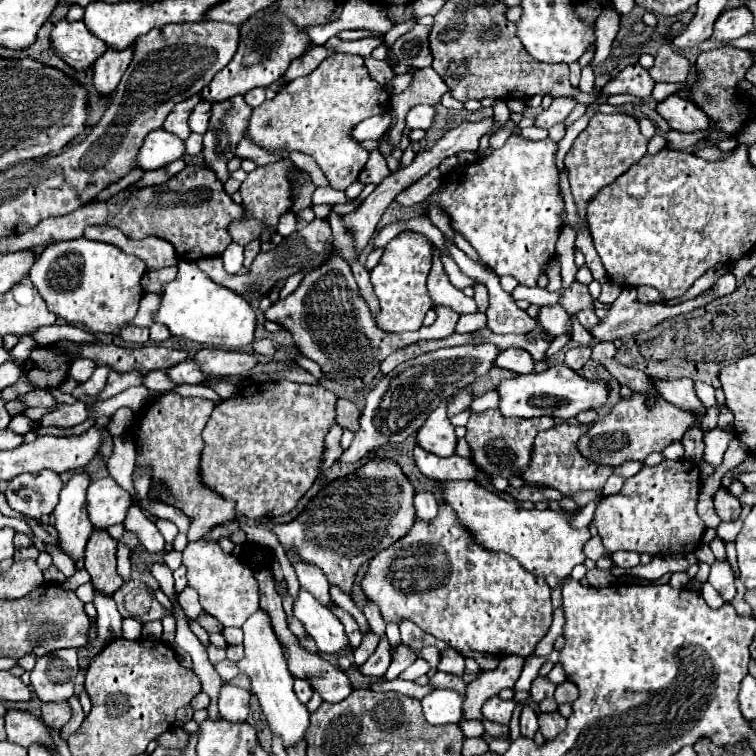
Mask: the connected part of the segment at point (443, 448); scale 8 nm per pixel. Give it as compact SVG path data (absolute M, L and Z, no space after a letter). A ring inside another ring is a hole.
M448 400L440 402L440 406L428 416L424 426L416 434L416 444L436 456L452 456L456 448L454 428L446 416Z

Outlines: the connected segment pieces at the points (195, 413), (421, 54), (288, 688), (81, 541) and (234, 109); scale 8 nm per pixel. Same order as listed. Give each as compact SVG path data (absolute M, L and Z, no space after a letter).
M168 392L158 400L150 400L138 414L140 424L130 430L130 436L138 450L136 462L142 466L150 466L154 484L164 482L166 492L172 492L172 496L162 498L168 504L180 506L180 510L190 516L192 528L188 530L188 540L200 540L216 524L226 524L234 520L234 504L204 486L196 470L200 452L204 448L200 432L204 430L214 406L216 404L208 402L206 398L184 398Z
M414 24L414 28L410 32L406 32L404 36L400 36L394 42L392 54L396 56L396 66L392 68L394 74L404 74L408 70L408 66L430 66L432 64L432 54L430 54L430 46L428 46L428 30L430 26L422 26L422 24Z
M258 610L256 614L252 614L246 624L242 626L244 630L244 658L240 662L232 662L232 660L222 660L218 664L214 664L214 670L220 674L222 680L232 680L236 674L246 674L252 680L252 690L260 700L262 712L270 724L270 730L274 734L280 734L284 740L284 746L292 746L298 740L304 738L304 732L308 728L308 718L310 712L308 708L296 698L292 684L294 684L294 676L290 674L288 666L286 666L286 658L282 654L280 642L276 638L276 634L272 632L272 626L268 622L268 616Z
M76 472L62 488L60 502L52 512L56 518L56 530L60 534L60 548L74 560L84 558L84 546L92 532L88 512L84 510L84 498L90 482L90 472Z
M244 96L228 98L228 102L214 102L208 132L204 134L202 156L218 176L220 182L228 180L226 162L234 156L236 144L246 132L246 124L252 108L246 104Z

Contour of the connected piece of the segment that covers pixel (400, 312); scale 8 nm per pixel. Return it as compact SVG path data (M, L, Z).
M400 232L396 238L392 238L386 244L386 250L380 258L380 262L370 270L370 280L374 284L374 292L380 300L380 316L378 316L378 326L386 332L406 332L406 330L418 330L422 326L424 314L432 308L430 296L426 292L426 278L430 272L430 264L432 264L432 244L424 234L416 234L416 232Z

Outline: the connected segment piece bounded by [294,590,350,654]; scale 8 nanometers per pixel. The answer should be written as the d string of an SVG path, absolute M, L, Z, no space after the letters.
M300 590L294 604L294 616L306 626L306 632L312 636L320 652L336 654L344 648L350 648L342 622L318 600L314 600L312 594Z

